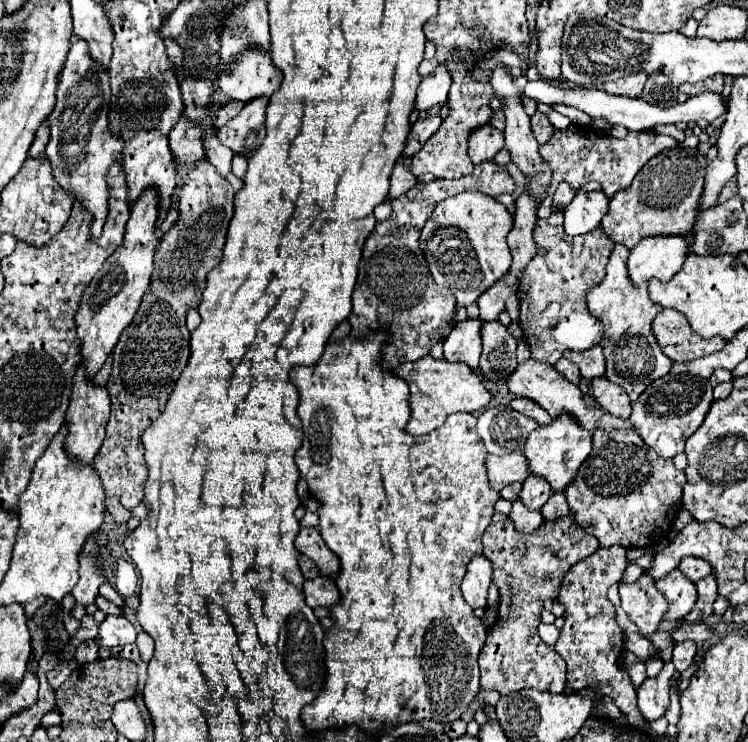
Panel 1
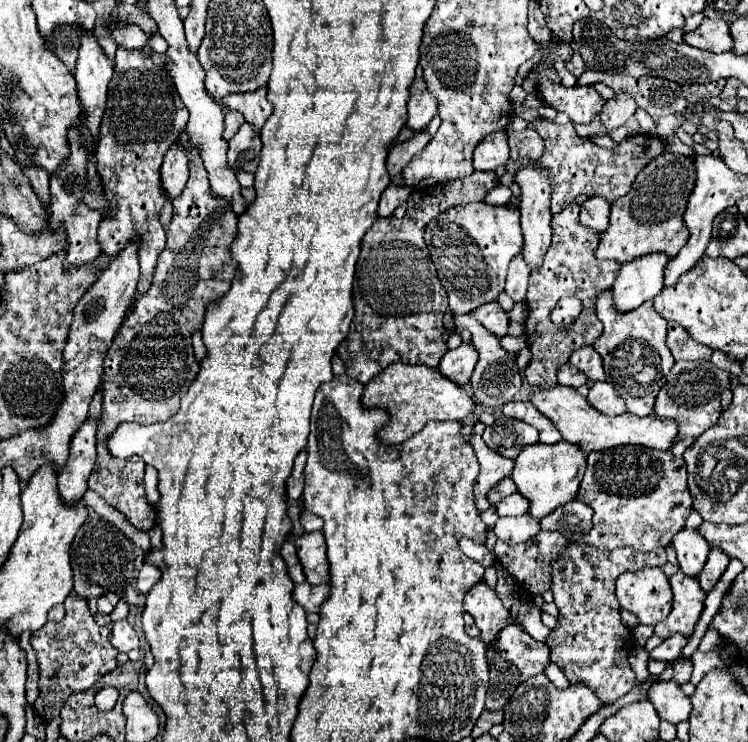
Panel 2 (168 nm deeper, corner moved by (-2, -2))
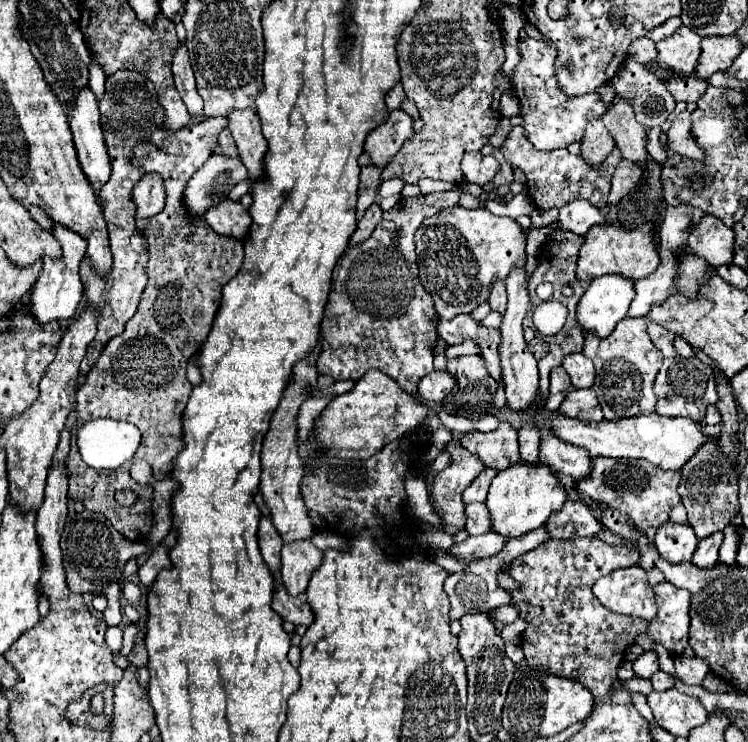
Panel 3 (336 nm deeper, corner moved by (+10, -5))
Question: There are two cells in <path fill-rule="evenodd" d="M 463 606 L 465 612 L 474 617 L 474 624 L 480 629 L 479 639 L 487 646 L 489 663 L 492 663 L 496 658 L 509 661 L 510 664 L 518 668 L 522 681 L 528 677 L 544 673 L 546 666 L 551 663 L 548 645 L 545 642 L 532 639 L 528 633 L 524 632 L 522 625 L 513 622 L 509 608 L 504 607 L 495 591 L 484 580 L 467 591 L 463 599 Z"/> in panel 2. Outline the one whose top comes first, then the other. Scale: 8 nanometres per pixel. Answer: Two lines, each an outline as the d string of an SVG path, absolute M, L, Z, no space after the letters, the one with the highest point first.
M484 580L467 591L463 599L465 612L474 617L474 624L480 629L479 639L492 648L500 632L513 623L509 608L505 608Z
M516 622L504 628L503 632L500 632L499 637L496 638L495 645L492 648L487 648L487 660L489 663L492 663L496 658L509 661L510 664L518 668L522 681L528 679L528 677L544 673L546 666L551 663L548 645L545 642L532 639L528 633L524 632L522 625L518 625Z

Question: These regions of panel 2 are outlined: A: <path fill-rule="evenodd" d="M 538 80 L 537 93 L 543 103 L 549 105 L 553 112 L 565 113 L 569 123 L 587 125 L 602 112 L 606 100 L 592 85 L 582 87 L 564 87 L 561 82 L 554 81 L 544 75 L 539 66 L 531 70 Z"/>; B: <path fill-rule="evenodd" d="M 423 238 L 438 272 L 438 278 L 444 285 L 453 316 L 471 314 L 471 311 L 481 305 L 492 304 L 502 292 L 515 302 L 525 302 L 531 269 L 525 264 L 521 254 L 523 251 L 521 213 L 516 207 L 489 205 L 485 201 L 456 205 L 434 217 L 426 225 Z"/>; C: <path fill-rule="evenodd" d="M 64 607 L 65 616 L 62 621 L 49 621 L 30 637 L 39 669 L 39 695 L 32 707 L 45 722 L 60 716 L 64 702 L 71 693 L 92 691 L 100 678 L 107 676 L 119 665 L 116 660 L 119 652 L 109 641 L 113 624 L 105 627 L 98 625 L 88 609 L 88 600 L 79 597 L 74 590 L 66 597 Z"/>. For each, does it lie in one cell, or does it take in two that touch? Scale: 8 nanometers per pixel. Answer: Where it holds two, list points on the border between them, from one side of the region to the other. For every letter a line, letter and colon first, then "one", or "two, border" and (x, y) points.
A: one
B: two, border (520, 254), (507, 267), (503, 291)
C: one

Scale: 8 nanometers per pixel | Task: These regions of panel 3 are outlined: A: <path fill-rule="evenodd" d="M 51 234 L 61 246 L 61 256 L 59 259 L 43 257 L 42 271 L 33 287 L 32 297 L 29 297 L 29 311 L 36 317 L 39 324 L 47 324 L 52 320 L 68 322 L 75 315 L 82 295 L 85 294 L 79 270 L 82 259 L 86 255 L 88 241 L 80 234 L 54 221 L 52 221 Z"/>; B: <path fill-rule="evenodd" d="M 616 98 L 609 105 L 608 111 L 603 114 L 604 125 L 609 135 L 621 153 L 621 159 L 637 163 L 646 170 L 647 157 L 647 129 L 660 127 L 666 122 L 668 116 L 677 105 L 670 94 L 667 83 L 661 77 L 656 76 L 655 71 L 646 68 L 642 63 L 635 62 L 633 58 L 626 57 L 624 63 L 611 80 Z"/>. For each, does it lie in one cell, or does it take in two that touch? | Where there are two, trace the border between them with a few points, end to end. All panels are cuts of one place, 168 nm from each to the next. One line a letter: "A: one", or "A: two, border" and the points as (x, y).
A: one
B: two, border (616, 98), (624, 99), (631, 106), (634, 117), (647, 128)

